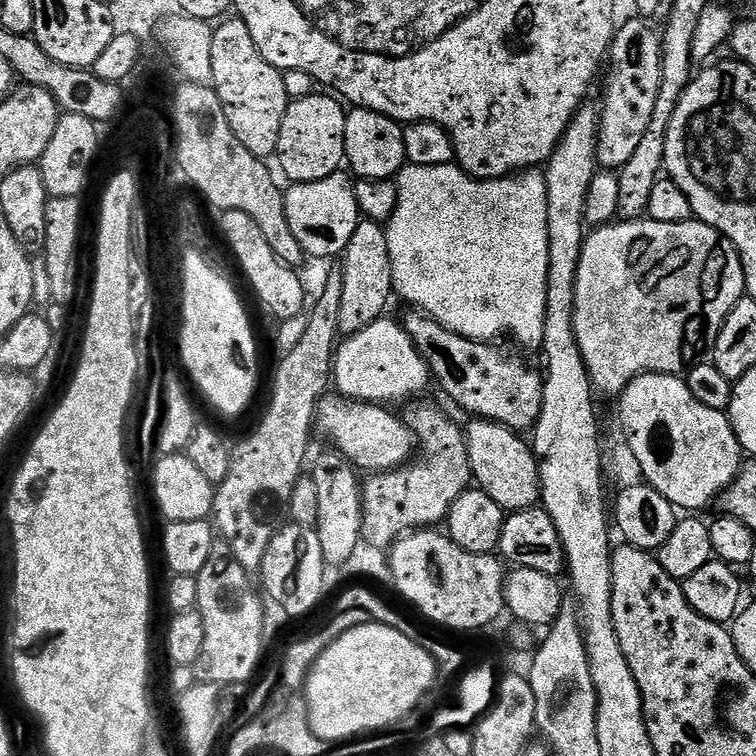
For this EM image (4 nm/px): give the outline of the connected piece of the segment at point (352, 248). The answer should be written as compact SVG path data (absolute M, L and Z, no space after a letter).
M361 219L360 225L354 230L354 238L350 238L342 263L344 289L340 331L345 337L350 337L381 319L387 313L384 311L388 308L388 299L394 296L390 246L386 242L385 225L378 220Z

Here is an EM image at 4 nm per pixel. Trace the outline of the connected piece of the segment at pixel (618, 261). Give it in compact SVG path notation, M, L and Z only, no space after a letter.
M641 218L620 220L593 227L584 238L584 249L578 262L576 289L574 290L574 334L578 342L578 350L588 367L588 376L592 379L593 389L597 393L605 392L606 395L616 398L635 376L644 376L647 372L687 373L688 369L703 357L700 355L703 352L705 355L715 344L725 318L728 317L734 305L739 300L745 299L745 296L744 267L740 261L740 255L736 253L736 248L718 229L703 224L701 220L693 218L686 222L671 224L670 222L654 222L647 218Z

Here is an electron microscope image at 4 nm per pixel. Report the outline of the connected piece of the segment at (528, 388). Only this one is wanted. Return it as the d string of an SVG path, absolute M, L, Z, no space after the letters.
M409 311L409 316L402 320L408 336L416 343L416 349L428 364L428 371L440 383L440 388L456 404L461 404L473 417L482 420L493 420L495 424L504 424L513 430L531 429L540 416L544 381L541 373L536 372L520 356L503 356L492 342L471 340L465 336L446 330L438 322L434 322L423 312Z

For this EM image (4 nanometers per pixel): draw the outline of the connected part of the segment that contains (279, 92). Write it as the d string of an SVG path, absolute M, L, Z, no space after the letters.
M224 18L213 27L211 69L213 78L210 84L216 89L218 98L222 102L222 110L226 110L226 122L230 122L234 138L238 138L238 142L242 142L242 146L246 146L250 154L261 158L275 157L278 134L282 134L282 118L290 103L284 85L284 73L270 66L266 58L262 58L258 46L254 46L254 38L250 38L250 29L247 28L246 22L242 22L239 18Z

